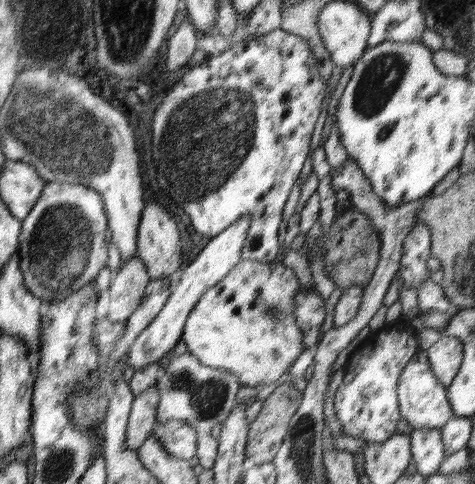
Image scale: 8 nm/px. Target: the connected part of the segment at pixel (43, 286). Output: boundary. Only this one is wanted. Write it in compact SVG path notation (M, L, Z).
M47 183L32 211L21 222L19 247L19 270L24 276L26 289L41 301L56 303L64 301L81 287L90 283L108 261L107 217L101 195L95 189L79 183Z

